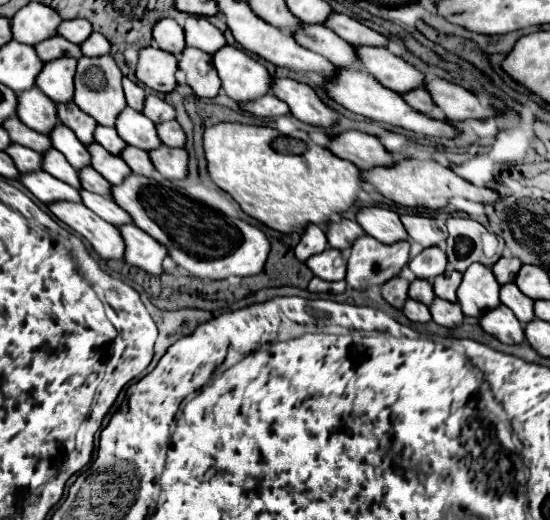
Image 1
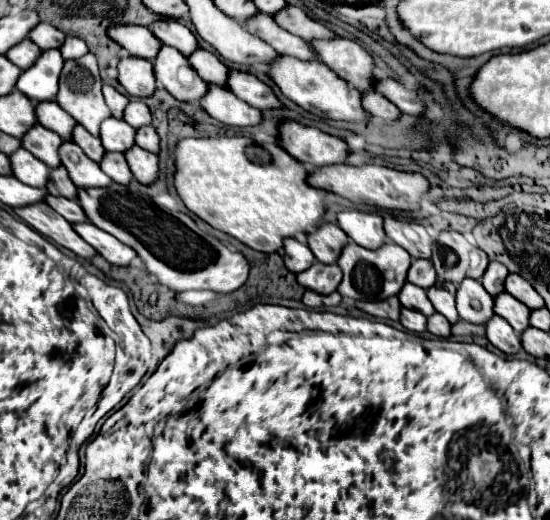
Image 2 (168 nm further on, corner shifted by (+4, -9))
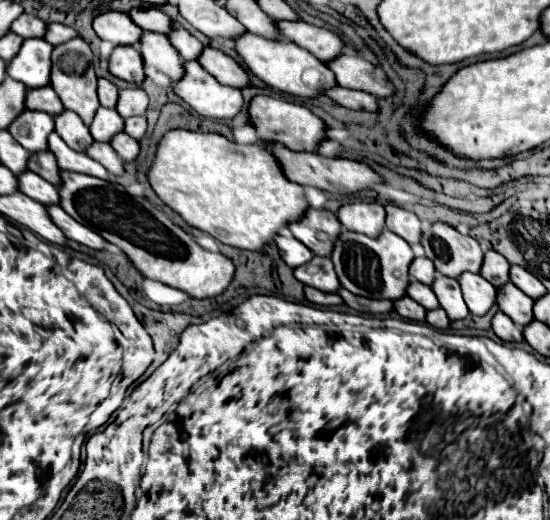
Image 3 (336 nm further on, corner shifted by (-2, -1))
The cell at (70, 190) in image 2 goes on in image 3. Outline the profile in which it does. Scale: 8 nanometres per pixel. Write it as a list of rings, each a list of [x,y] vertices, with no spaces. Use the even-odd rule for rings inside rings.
[[[38,152],[30,156],[30,164],[28,170],[36,172],[38,176],[42,176],[44,180],[48,180],[50,184],[60,186],[62,178],[60,178],[60,168],[56,164],[56,156],[52,152]]]

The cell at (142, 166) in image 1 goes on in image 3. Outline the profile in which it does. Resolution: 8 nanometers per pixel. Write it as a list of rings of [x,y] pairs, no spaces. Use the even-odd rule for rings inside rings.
[[[94,142],[86,154],[90,158],[94,158],[96,162],[100,162],[102,166],[108,168],[108,172],[116,174],[116,176],[122,176],[124,174],[124,160],[118,156],[118,152],[114,152],[112,144],[102,144],[102,142]]]

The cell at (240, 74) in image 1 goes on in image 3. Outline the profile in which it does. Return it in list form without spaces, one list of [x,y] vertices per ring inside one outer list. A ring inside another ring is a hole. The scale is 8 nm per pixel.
[[[174,24],[172,32],[170,32],[170,42],[174,44],[174,48],[178,48],[178,52],[182,54],[184,60],[198,60],[198,56],[202,54],[204,46],[200,40],[196,40],[188,30],[184,30],[180,24]]]

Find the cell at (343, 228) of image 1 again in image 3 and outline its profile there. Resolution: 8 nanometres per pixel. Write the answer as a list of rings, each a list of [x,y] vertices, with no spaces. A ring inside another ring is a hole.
[[[306,210],[306,216],[300,222],[288,226],[292,234],[302,240],[316,256],[330,256],[334,244],[340,236],[340,220],[328,210]]]

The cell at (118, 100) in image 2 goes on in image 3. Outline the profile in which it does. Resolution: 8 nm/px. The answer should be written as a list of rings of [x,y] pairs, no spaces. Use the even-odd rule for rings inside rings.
[[[98,78],[98,98],[104,108],[114,108],[118,102],[118,94],[120,94],[120,90],[116,84],[112,84],[106,78]]]

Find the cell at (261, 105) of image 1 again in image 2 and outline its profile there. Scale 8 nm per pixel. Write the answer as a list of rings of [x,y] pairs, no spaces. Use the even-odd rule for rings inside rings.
[[[208,84],[208,92],[200,98],[202,110],[214,120],[228,126],[254,126],[260,122],[260,110],[238,100],[228,88]]]

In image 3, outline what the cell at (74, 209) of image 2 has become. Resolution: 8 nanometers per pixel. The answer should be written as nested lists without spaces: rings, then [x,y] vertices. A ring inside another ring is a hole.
[[[26,170],[22,176],[18,176],[20,180],[20,192],[26,194],[26,196],[32,196],[34,200],[46,204],[46,206],[52,206],[52,204],[60,204],[60,192],[54,184],[46,182],[44,178],[40,178],[38,174]]]

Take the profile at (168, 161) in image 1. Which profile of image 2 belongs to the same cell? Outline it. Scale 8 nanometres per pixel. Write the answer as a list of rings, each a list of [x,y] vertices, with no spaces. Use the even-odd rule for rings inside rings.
[[[132,146],[128,152],[124,152],[128,160],[128,168],[132,168],[132,176],[142,182],[150,184],[158,178],[158,158],[152,152],[146,152],[138,146]]]

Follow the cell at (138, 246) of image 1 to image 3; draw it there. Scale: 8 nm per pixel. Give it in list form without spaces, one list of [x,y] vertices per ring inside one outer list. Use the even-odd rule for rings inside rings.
[[[48,206],[50,208],[50,216],[54,216],[54,224],[58,224],[66,236],[70,236],[70,240],[76,240],[88,248],[94,248],[94,250],[104,250],[104,246],[108,244],[106,238],[102,238],[98,232],[94,232],[92,228],[76,222],[72,216],[68,216],[60,206],[54,208],[54,206]]]

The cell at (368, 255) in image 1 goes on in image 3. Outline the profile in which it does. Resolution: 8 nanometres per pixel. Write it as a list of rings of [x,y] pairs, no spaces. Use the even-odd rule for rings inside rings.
[[[342,228],[338,242],[334,244],[332,262],[340,284],[358,296],[374,296],[398,300],[406,294],[408,286],[408,266],[414,260],[412,248],[390,230],[384,230],[378,238],[368,238],[364,234]]]

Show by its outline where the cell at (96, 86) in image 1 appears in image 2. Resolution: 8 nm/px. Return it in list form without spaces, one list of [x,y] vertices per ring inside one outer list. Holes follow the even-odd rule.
[[[88,52],[80,60],[68,60],[68,62],[64,62],[64,68],[60,72],[60,90],[56,94],[56,102],[78,124],[82,124],[92,136],[98,136],[100,122],[110,116],[110,110],[104,104],[104,98],[102,98],[102,90],[100,88],[102,88],[102,80],[100,80],[100,74],[98,74],[96,56],[92,56]]]

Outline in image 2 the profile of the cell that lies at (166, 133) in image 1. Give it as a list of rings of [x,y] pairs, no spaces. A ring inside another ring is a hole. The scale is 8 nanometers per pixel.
[[[142,126],[136,130],[136,146],[148,150],[148,152],[158,152],[158,134],[152,126]]]

